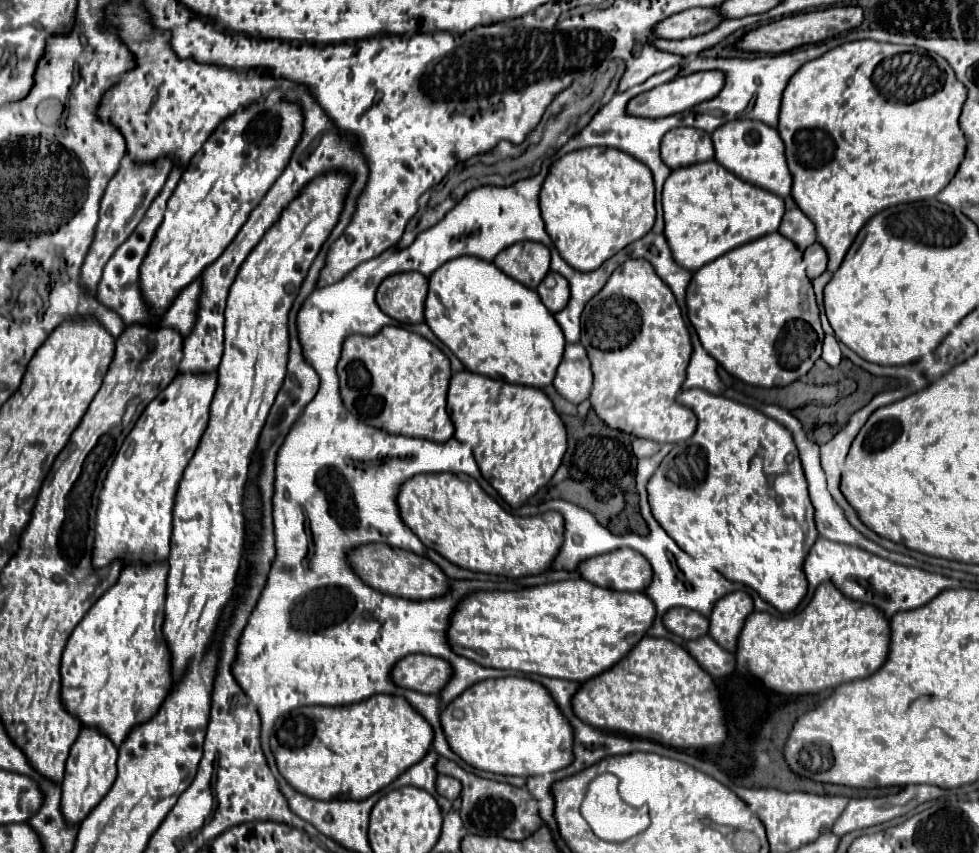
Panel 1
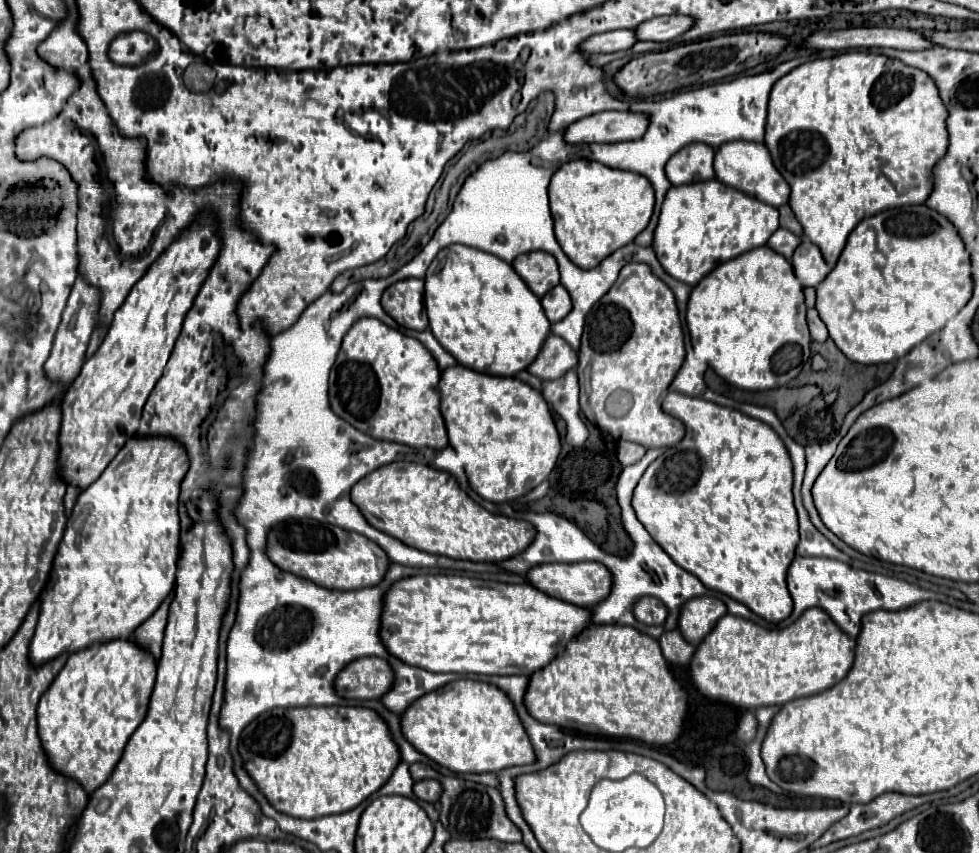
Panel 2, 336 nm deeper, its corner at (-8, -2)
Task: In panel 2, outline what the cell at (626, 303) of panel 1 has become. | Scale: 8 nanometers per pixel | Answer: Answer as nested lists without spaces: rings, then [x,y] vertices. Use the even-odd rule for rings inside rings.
[[[628,263],[626,267],[622,267],[614,287],[594,305],[594,309],[586,317],[586,327],[578,357],[580,357],[578,361],[580,407],[590,423],[626,441],[640,443],[648,449],[672,447],[684,439],[686,435],[684,423],[664,413],[660,405],[660,397],[670,387],[674,375],[678,373],[686,357],[682,323],[678,317],[674,293],[670,291],[670,287],[666,287],[666,283],[662,283],[662,279],[658,279],[652,273],[650,267],[646,267],[646,263]]]

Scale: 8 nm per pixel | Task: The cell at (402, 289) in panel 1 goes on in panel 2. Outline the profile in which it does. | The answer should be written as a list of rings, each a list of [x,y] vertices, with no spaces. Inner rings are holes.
[[[402,279],[390,285],[382,295],[382,307],[400,327],[416,331],[428,329],[422,279]]]

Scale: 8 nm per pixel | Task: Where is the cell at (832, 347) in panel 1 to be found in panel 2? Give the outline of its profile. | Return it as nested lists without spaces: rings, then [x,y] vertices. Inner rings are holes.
[[[808,309],[808,327],[810,327],[810,335],[812,335],[812,341],[818,341],[818,343],[824,343],[828,339],[828,331],[826,331],[826,325],[822,323],[822,319],[818,317],[816,309]]]

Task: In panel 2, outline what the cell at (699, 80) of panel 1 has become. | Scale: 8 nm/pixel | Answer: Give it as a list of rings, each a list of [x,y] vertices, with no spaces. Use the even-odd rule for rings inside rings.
[[[602,111],[572,123],[564,139],[568,143],[616,143],[638,139],[646,133],[650,115],[632,111]]]

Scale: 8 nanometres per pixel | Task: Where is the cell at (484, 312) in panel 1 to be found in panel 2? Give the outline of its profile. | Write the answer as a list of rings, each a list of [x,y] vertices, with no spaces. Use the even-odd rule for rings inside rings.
[[[450,245],[442,249],[426,273],[426,293],[424,307],[430,319],[430,331],[438,343],[458,359],[464,367],[482,371],[486,375],[514,377],[534,363],[544,341],[550,335],[550,321],[544,315],[540,299],[526,287],[526,283],[516,275],[510,263],[466,245]]]

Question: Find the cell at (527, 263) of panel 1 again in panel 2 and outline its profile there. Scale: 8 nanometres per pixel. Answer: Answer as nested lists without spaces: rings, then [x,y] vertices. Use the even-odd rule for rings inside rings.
[[[544,251],[522,253],[512,261],[512,267],[538,297],[546,295],[552,287],[560,283],[558,263],[552,255]]]

